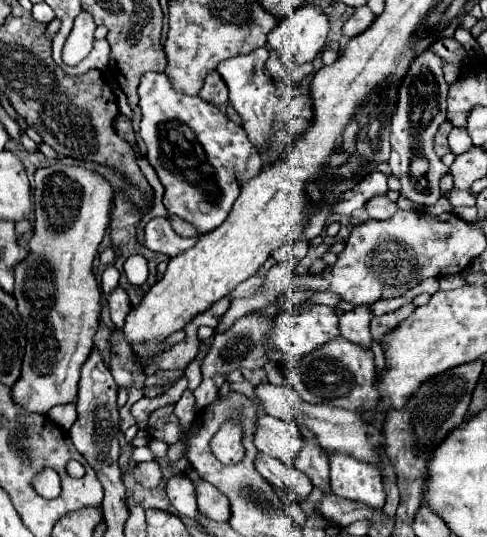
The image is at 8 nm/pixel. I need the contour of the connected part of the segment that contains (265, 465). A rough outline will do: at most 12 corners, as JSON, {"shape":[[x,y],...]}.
{"shape":[[262,452],[256,470],[270,484],[292,492],[298,502],[312,482],[294,466]]}

